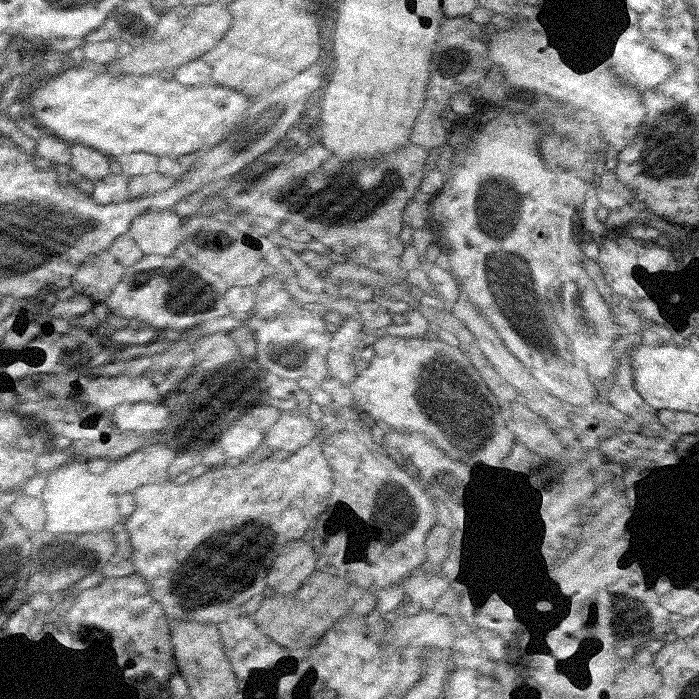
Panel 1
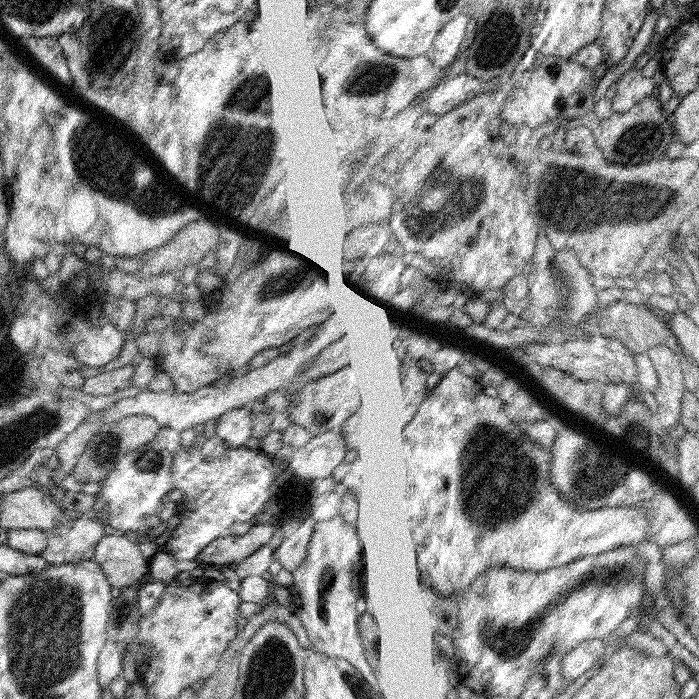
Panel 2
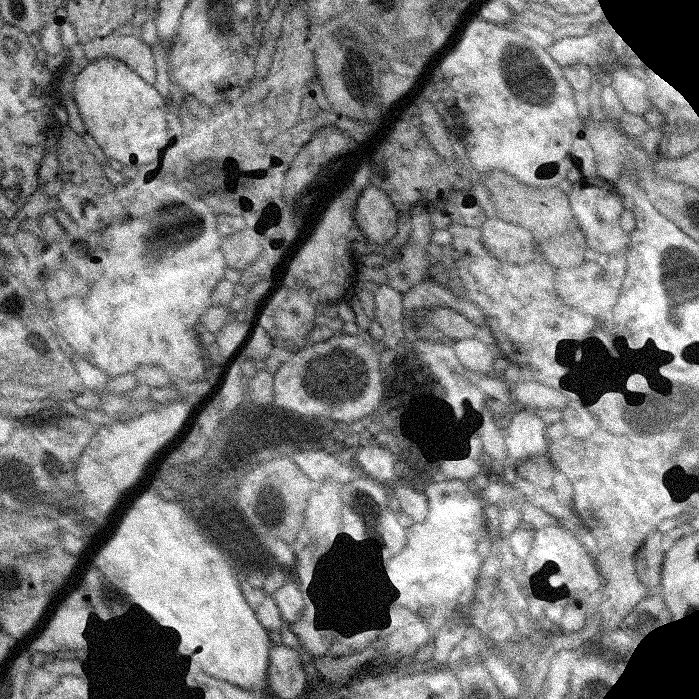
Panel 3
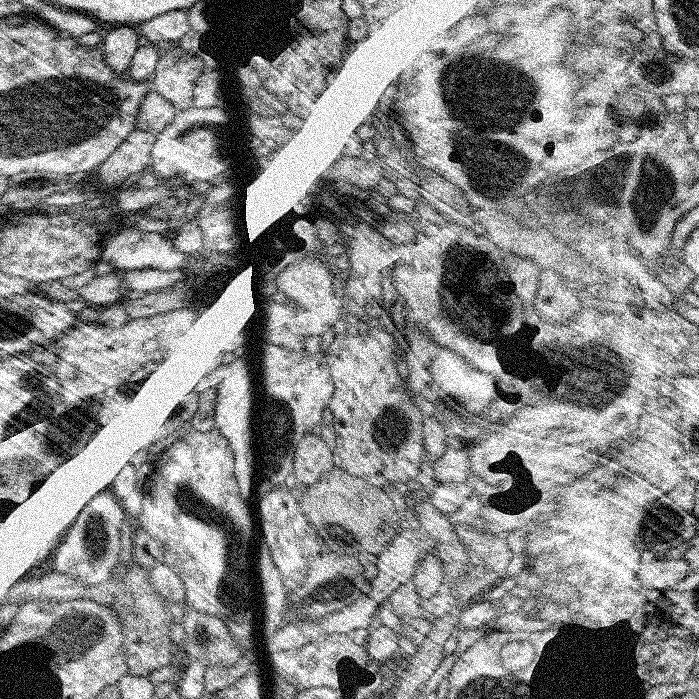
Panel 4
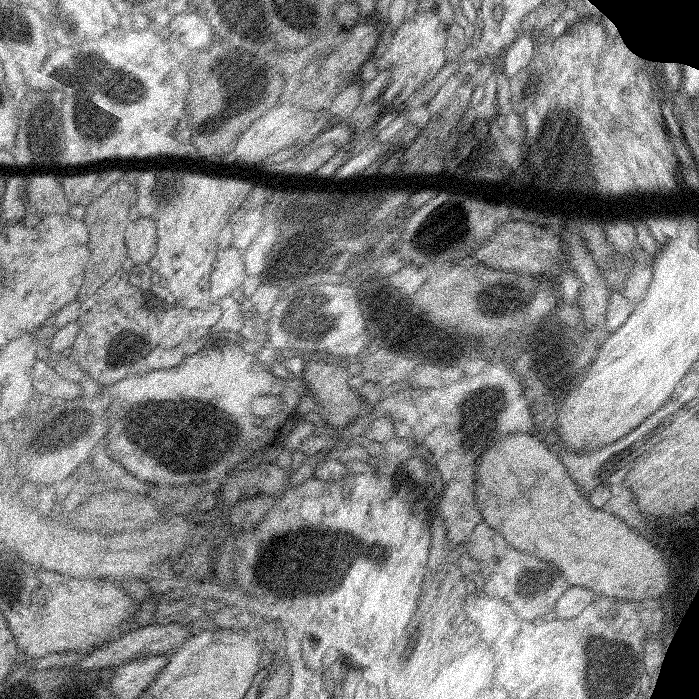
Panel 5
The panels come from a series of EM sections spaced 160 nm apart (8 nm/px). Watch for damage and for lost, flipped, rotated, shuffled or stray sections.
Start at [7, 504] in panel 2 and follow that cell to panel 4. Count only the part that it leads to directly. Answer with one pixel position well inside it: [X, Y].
[175, 76]

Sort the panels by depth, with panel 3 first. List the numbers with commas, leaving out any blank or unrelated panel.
3, 5, 1, 4, 2

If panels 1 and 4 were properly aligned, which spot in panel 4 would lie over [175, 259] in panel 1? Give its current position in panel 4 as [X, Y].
[208, 115]

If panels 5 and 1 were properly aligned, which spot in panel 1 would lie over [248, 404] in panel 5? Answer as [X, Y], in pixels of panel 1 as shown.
[407, 372]

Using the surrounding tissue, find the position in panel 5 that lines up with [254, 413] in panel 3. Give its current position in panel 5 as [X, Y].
[400, 353]

